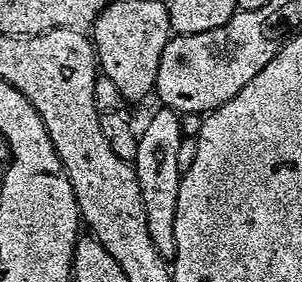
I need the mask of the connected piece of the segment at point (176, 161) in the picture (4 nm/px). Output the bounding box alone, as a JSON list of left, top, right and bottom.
[134,106,184,262]

